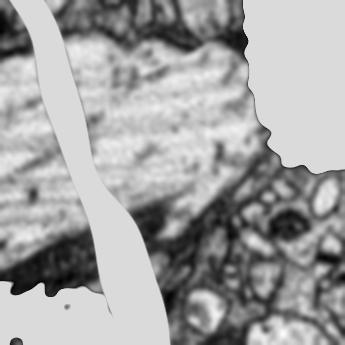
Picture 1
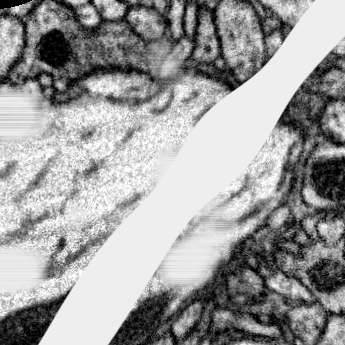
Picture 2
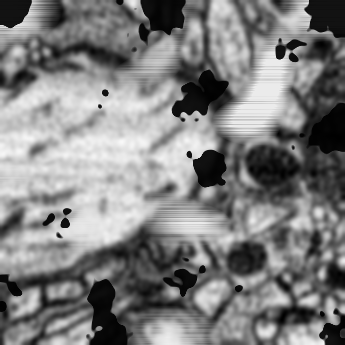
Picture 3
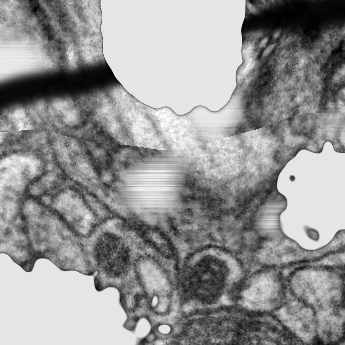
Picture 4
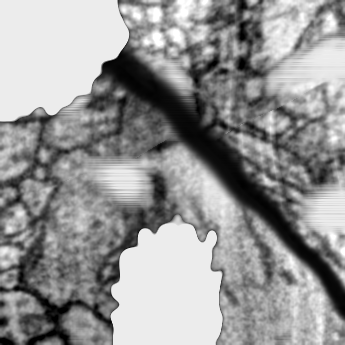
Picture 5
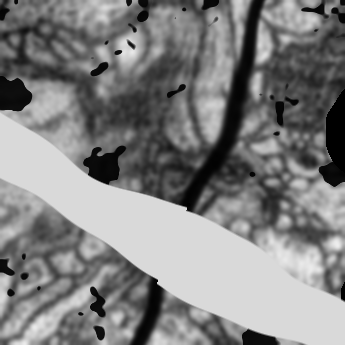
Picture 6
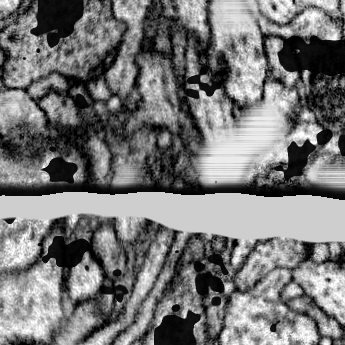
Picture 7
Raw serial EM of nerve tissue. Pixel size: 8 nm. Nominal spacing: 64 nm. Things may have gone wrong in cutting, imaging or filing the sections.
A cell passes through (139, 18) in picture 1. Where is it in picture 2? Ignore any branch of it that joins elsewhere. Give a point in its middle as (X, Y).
(172, 67)

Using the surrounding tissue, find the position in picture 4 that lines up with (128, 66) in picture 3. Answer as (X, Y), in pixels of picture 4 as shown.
(296, 122)

